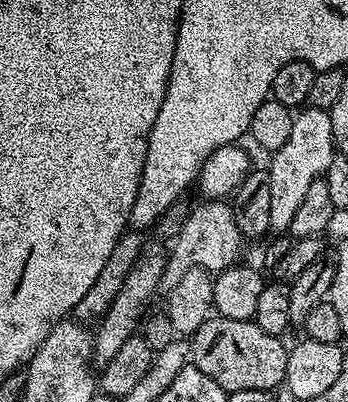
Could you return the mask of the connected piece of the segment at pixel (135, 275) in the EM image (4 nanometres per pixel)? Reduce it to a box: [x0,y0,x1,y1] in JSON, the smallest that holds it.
[92,241,165,368]

